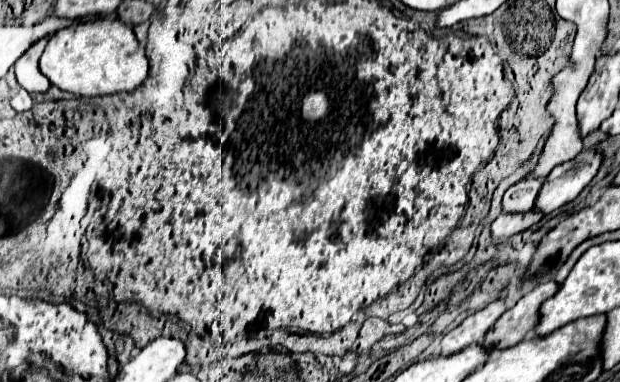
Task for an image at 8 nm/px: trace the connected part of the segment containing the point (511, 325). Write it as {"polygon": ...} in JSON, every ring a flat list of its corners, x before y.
{"polygon":[[555,281,539,283,533,291,523,295,515,307,505,311,497,319,495,327,491,327,491,331,487,331,485,335,485,345,495,349,505,349,509,345,523,341,539,323,539,309,543,301,553,297,557,291,559,283]]}

